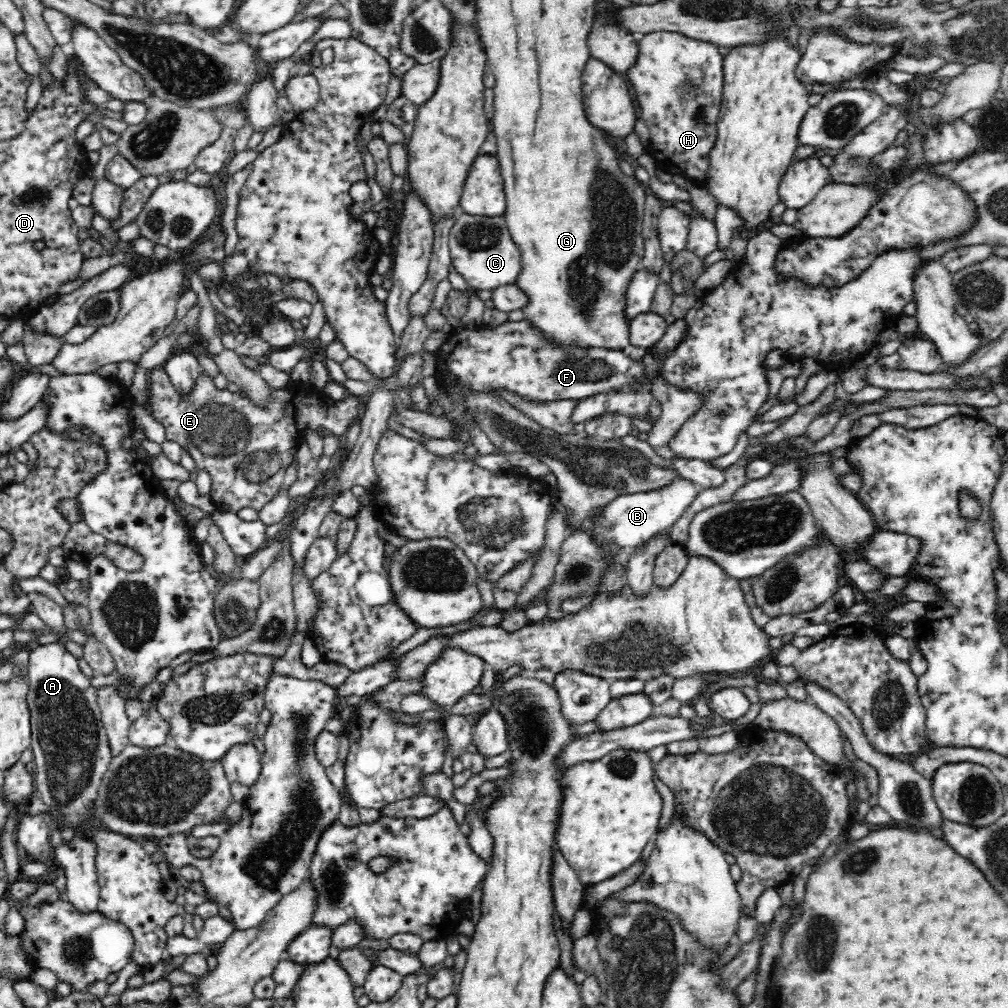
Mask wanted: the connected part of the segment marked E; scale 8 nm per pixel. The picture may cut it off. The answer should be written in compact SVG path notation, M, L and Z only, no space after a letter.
M162 364L151 369L150 374L148 374L148 380L150 380L150 384L147 384L148 392L150 392L150 393L148 396L147 404L145 406L146 406L146 408L148 408L148 410L150 410L150 416L152 416L152 418L154 418L154 420L158 421L158 423L160 423L160 425L162 425L162 427L164 427L167 441L175 442L176 444L179 444L183 448L183 450L186 450L186 452L188 452L188 454L190 454L190 456L192 456L192 458L194 459L197 471L205 470L206 472L208 472L208 474L210 474L211 489L210 489L208 496L210 497L210 500L212 501L214 510L218 510L220 512L231 512L231 513L236 512L237 513L241 508L244 508L244 507L252 507L252 508L255 508L256 510L261 509L266 504L266 502L268 502L272 497L274 497L276 494L278 494L278 490L281 488L282 485L284 485L284 483L283 483L284 476L286 476L286 472L288 472L288 468L292 468L292 466L294 466L294 468L296 468L296 470L298 470L298 466L300 466L300 464L298 464L298 458L296 458L296 452L298 452L298 447L300 446L300 444L302 442L307 442L307 440L312 435L314 435L314 437L320 437L320 439L322 439L322 443L323 443L324 432L328 432L328 434L332 434L332 436L336 436L336 438L338 438L339 440L341 440L341 442L343 442L343 440L347 434L348 427L351 426L353 423L355 423L358 420L358 418L360 418L362 416L362 413L364 412L364 407L365 407L365 400L361 397L357 397L356 395L347 394L346 397L344 399L341 399L340 401L331 400L328 397L326 397L326 395L324 395L320 391L320 388L318 388L311 381L308 383L304 383L304 382L296 382L296 380L291 379L290 382L288 382L288 384L286 384L286 386L284 386L284 388L273 388L273 387L270 387L266 383L266 387L268 387L268 396L266 396L266 400L264 400L264 402L262 402L262 404L259 404L259 402L254 402L248 396L241 396L239 393L232 393L230 391L228 391L226 389L226 387L218 388L217 384L214 382L212 373L208 373L208 372L207 372L207 374L202 374L202 375L198 376L198 378L196 378L196 380L194 380L194 384L192 384L192 386L190 386L190 388L188 388L188 392L184 392L183 390L178 390L174 386L174 383L171 381L169 374L166 372L166 369L165 369L164 365L162 365Z

